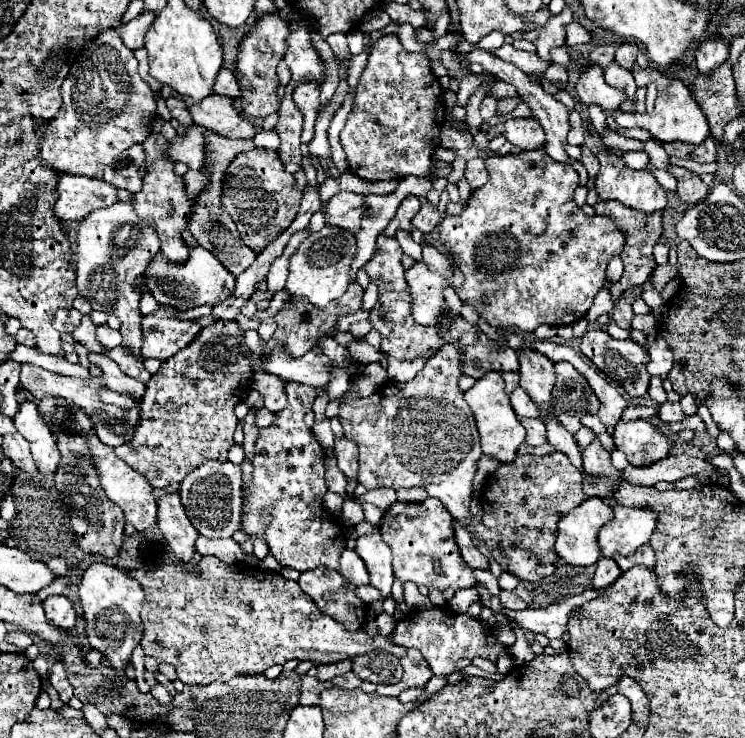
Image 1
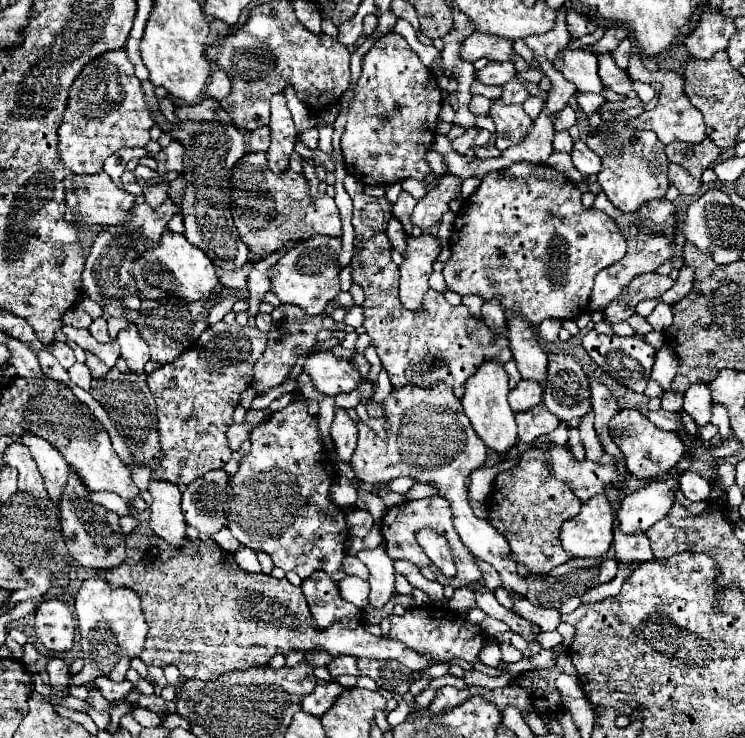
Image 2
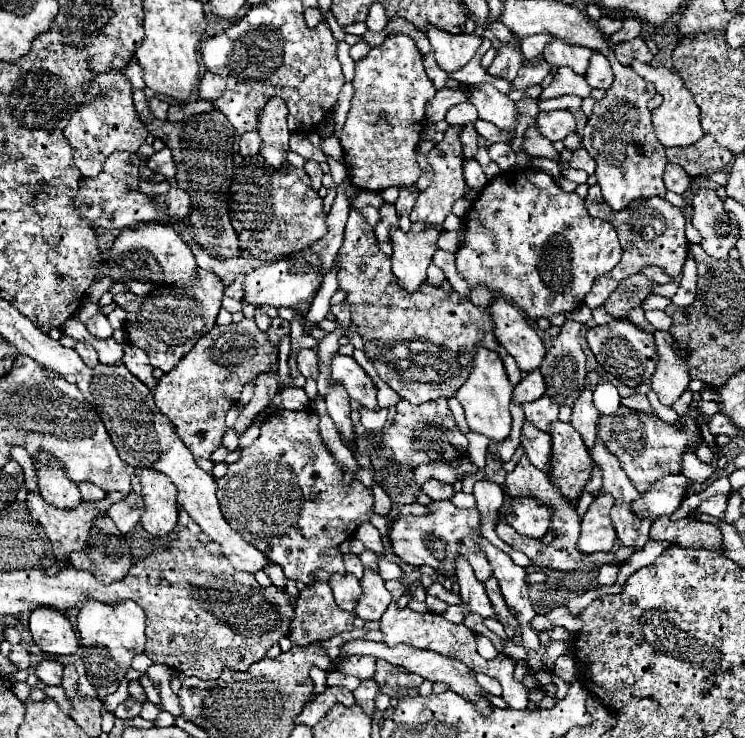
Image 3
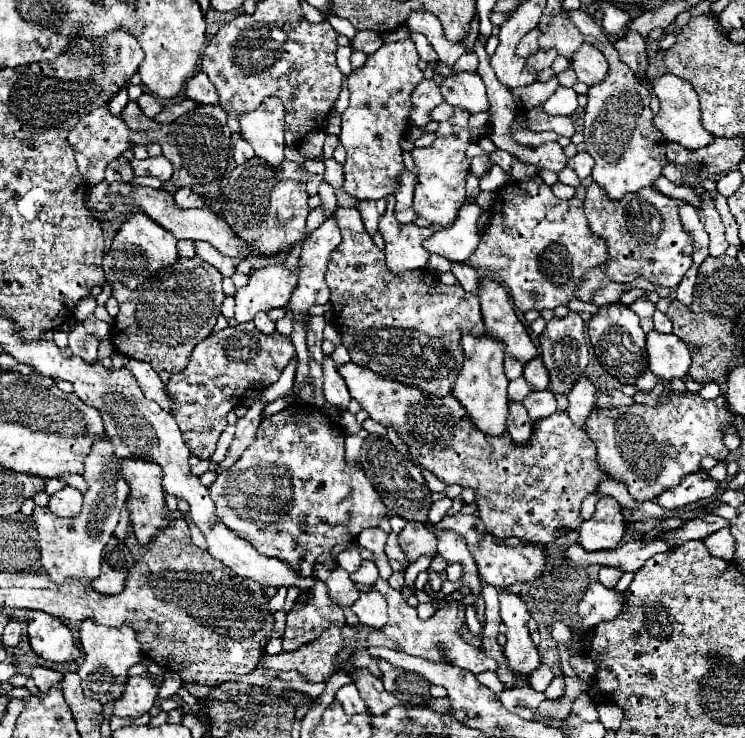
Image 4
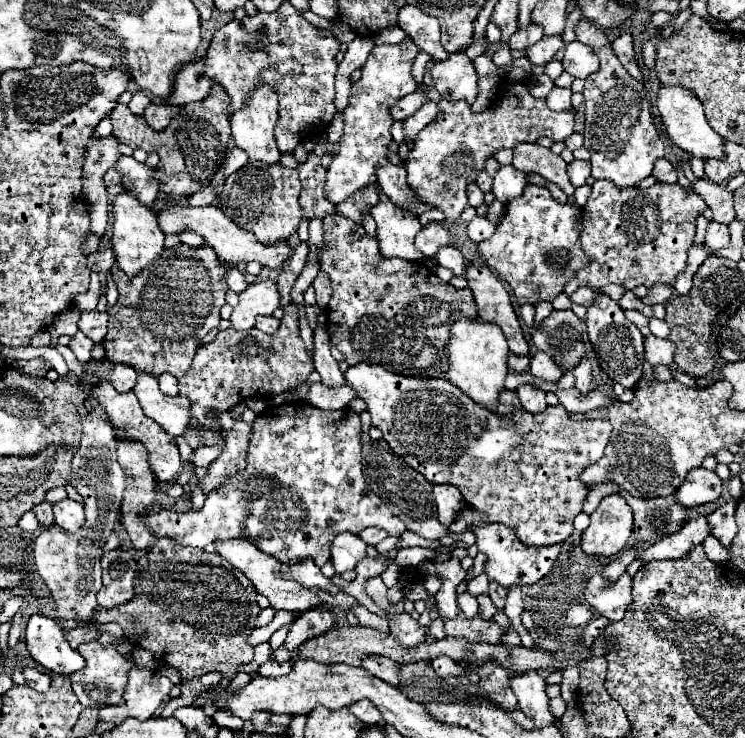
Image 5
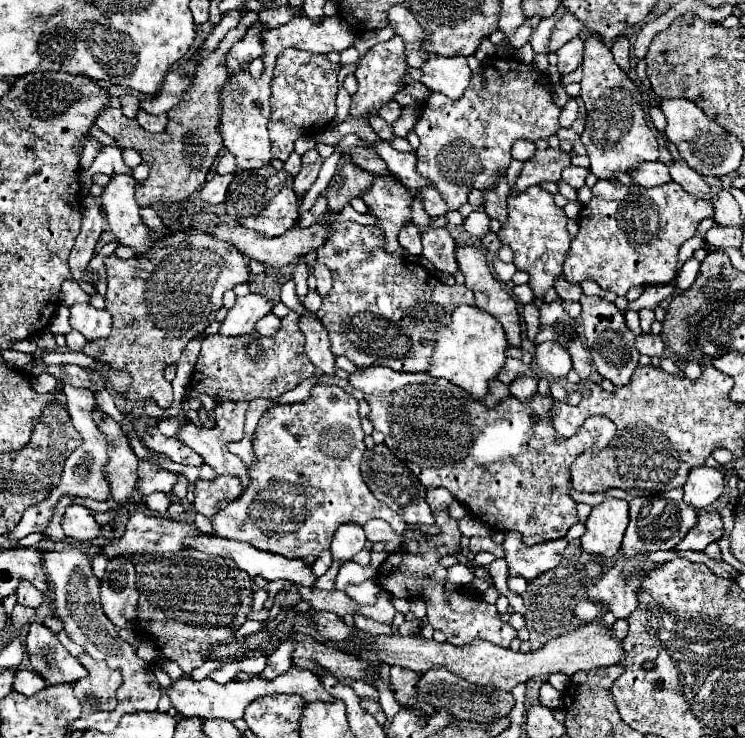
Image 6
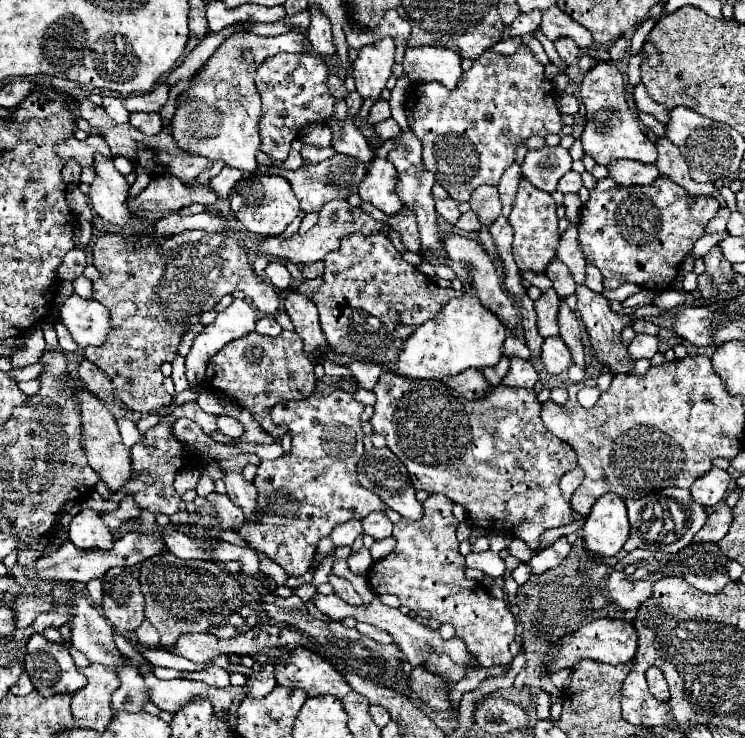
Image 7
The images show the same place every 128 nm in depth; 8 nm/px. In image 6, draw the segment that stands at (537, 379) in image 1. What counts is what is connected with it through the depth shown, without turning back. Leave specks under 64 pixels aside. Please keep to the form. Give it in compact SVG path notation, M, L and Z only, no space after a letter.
M464 246L464 248L458 248L456 250L456 260L458 260L458 266L460 266L460 272L464 274L466 278L466 286L474 292L476 296L476 308L492 314L504 328L506 332L506 338L508 338L508 344L518 348L520 346L520 316L518 316L518 310L516 310L516 300L504 290L504 284L492 274L490 266L488 266L488 260L484 256L484 252L472 248L472 246Z

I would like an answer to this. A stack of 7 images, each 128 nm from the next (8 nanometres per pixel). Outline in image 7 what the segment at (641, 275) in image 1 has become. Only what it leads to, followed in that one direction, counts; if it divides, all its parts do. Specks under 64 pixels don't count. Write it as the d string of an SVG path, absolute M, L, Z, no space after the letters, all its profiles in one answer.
M660 176L652 186L626 188L604 178L590 190L590 200L580 210L578 242L586 262L602 272L606 290L634 282L652 292L662 292L672 286L684 254L704 236L704 226L718 208L720 204L712 196L690 200L686 190L666 176Z

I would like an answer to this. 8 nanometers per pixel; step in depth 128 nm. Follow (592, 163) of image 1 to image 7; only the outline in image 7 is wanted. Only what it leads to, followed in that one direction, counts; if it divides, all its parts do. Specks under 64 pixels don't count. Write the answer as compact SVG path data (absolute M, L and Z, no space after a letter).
M574 170L566 172L566 174L560 178L560 182L558 182L558 190L560 190L560 192L578 192L580 188L582 188L582 178L580 178L580 174L574 172Z

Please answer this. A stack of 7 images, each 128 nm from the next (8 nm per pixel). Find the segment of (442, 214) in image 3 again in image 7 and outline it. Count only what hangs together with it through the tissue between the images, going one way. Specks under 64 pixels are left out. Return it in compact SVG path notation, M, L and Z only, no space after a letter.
M522 44L512 56L486 50L452 92L438 82L414 84L406 100L406 118L422 142L424 168L434 172L436 182L444 184L452 200L468 202L476 186L500 182L504 170L514 162L516 144L530 136L544 138L560 132L564 124L556 98L544 66Z

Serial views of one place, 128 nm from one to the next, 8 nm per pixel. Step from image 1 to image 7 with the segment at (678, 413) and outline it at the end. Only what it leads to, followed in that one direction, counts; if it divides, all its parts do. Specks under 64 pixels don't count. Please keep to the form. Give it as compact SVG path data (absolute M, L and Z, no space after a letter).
M636 334L628 346L628 352L634 360L638 358L652 358L658 352L658 338L648 334Z

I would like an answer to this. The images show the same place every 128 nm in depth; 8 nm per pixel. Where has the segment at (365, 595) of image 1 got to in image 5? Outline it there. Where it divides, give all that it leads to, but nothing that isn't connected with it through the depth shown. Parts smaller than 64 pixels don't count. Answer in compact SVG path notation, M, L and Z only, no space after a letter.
M302 560L300 564L296 566L282 566L280 568L280 576L282 578L292 578L292 580L298 580L300 584L304 584L306 588L320 588L320 590L326 590L330 594L336 594L340 588L336 584L332 584L330 578L326 578L322 574L322 570L314 564L314 560Z

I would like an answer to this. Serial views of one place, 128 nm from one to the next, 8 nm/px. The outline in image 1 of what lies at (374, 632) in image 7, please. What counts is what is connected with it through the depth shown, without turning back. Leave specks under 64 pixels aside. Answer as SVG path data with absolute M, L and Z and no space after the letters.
M380 532L364 534L356 540L356 552L366 562L370 572L370 584L382 592L382 596L390 594L394 576L392 576L392 552L388 544L384 544Z

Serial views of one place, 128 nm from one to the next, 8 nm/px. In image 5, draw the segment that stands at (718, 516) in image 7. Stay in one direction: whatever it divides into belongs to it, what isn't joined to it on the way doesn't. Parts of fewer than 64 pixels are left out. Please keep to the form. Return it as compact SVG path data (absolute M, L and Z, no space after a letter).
M704 516L688 520L680 530L674 534L664 534L654 544L638 544L636 546L636 560L650 562L650 560L672 560L688 554L696 544L702 544L704 538L710 534L710 526Z

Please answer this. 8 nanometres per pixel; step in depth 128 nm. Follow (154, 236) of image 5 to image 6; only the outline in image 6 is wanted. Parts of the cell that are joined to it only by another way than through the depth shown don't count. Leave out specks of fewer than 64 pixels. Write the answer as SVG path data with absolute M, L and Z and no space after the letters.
M126 174L112 176L110 184L104 188L100 204L106 212L110 230L122 246L128 246L142 256L152 248L156 238L150 236L152 228L148 228L140 216L140 206L134 198L136 180Z

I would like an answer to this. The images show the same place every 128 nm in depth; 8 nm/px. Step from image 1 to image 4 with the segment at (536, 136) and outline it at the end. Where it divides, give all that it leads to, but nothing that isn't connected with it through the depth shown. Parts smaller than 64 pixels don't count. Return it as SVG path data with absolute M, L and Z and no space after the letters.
M458 72L454 76L448 76L440 88L444 100L452 106L460 106L470 114L490 112L484 80L476 72Z

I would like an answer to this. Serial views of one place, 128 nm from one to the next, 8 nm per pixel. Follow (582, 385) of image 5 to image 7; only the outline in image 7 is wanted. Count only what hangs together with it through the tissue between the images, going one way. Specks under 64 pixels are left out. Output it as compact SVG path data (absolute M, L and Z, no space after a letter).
M562 302L560 304L560 338L566 342L570 354L572 354L572 362L586 368L586 358L584 358L584 346L580 340L580 326L578 326L578 318L576 314Z

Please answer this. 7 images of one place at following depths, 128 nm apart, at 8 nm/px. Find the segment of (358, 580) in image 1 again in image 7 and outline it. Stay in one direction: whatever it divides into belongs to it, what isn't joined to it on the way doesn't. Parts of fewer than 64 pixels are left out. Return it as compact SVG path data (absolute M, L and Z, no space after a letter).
M360 520L342 522L342 524L338 524L338 526L332 530L332 534L330 534L334 546L338 546L338 548L340 548L340 546L352 546L358 536L362 536L362 522L360 522Z

